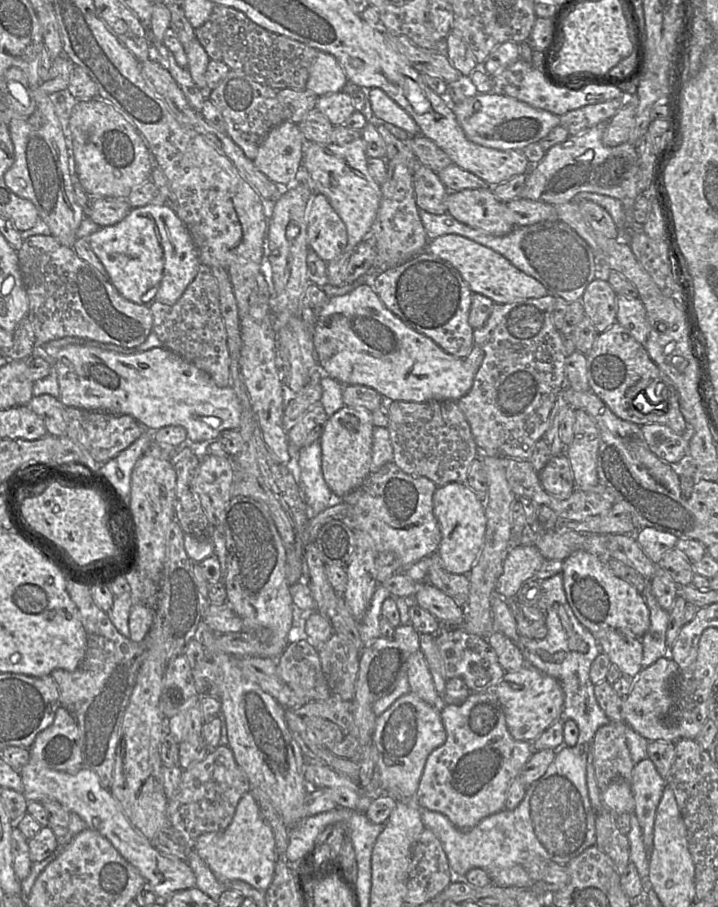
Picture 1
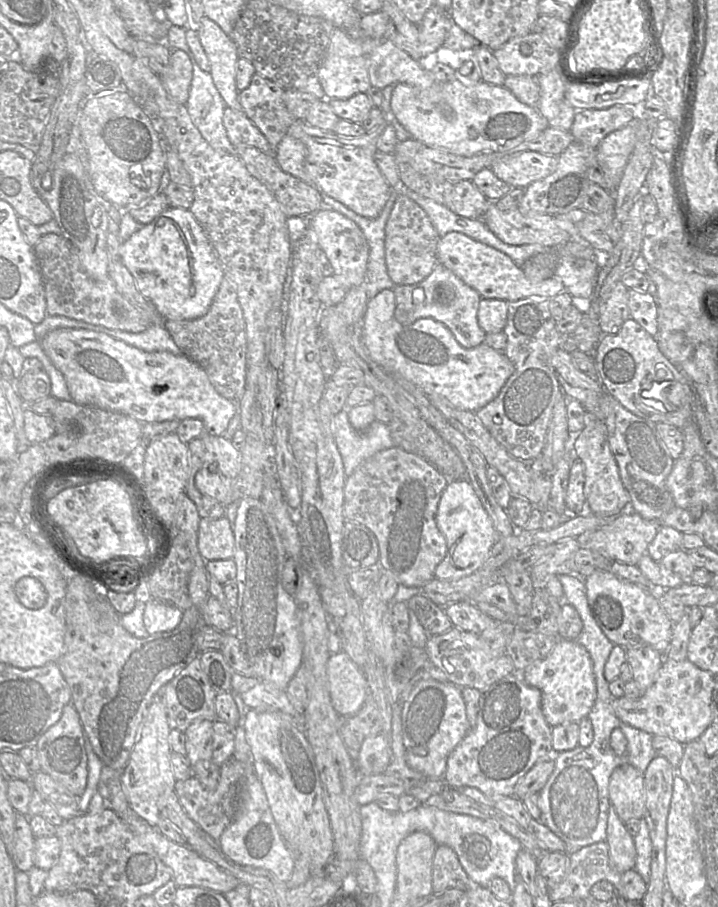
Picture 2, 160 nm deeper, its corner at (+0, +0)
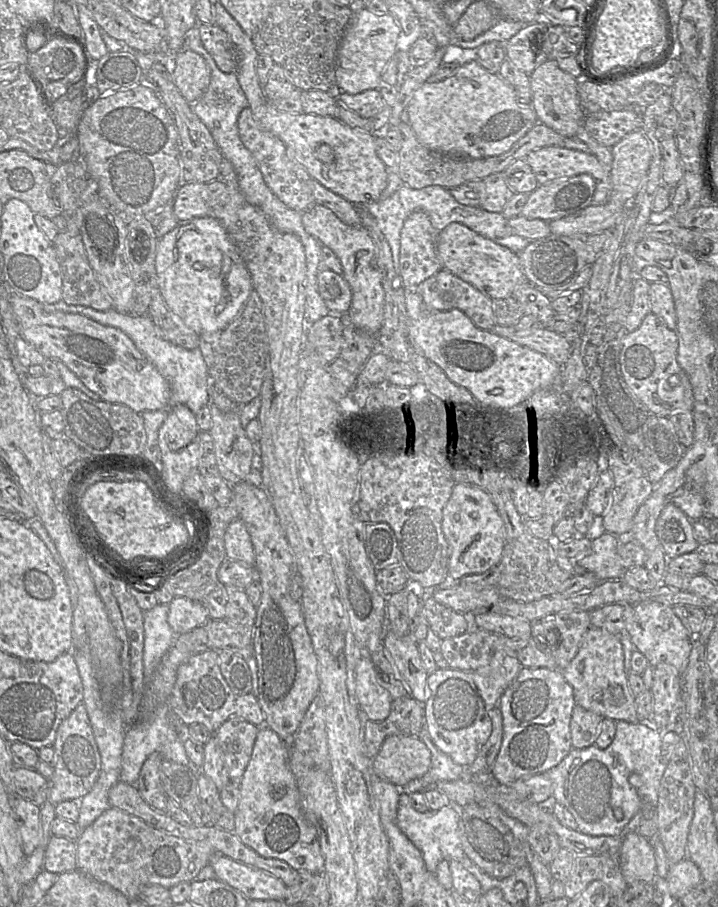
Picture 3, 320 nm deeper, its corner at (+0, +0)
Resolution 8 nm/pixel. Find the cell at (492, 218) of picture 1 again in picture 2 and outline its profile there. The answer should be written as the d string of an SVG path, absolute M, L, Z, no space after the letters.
M491 202L481 218L500 240L511 245L558 247L573 239L560 227L556 215L524 215L519 209L502 211Z

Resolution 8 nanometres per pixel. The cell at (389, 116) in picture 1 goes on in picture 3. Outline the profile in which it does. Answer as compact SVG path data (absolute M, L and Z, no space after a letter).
M476 60L461 65L449 78L424 83L406 110L409 124L424 146L444 156L468 159L509 151L538 123L533 108L522 103L498 73L486 70Z

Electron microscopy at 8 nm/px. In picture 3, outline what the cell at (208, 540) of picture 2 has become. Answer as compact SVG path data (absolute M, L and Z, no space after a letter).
M238 518L232 521L224 534L226 558L247 566L254 566L255 552L244 522Z

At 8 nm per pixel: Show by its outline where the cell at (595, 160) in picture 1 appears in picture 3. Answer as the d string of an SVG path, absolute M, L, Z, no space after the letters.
M589 174L540 185L529 194L521 215L550 222L577 214L593 204L595 186Z

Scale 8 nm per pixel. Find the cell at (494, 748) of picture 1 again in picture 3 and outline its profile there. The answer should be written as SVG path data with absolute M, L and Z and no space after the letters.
M523 667L499 699L503 738L495 760L494 782L509 788L516 780L548 772L573 749L570 721L576 706L573 688L560 669Z

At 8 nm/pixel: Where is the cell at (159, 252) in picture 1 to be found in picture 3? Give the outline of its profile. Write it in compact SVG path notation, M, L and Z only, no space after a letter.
M211 216L196 217L190 220L180 221L174 229L159 238L156 248L155 271L158 289L168 307L199 336L204 333L212 333L224 329L239 314L248 300L251 292L254 290L251 276L235 246L230 240L226 230L216 219Z

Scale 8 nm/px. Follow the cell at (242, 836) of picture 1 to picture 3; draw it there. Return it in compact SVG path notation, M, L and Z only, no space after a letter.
M261 726L259 727L255 743L253 746L253 751L251 754L251 758L249 763L245 769L245 772L242 776L242 779L239 783L240 789L240 799L237 806L237 809L234 812L234 830L233 832L238 836L241 842L246 845L247 847L254 850L257 854L265 858L274 858L281 861L286 862L290 867L300 872L307 872L307 873L322 873L324 867L324 856L321 852L320 843L316 834L315 829L306 821L299 804L299 795L297 789L296 779L289 767L289 759L290 759L290 749L291 743L289 745L288 742L283 741L278 735L273 732L271 729Z

